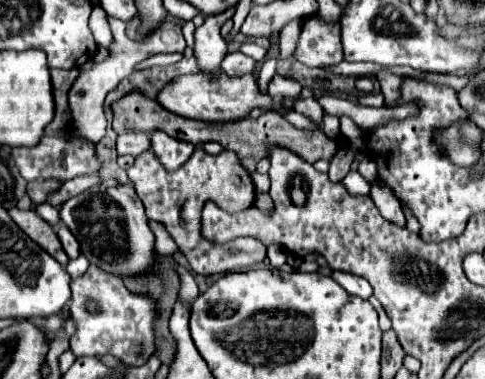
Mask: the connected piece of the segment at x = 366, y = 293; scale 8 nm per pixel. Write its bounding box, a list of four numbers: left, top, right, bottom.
[333,272,371,300]

